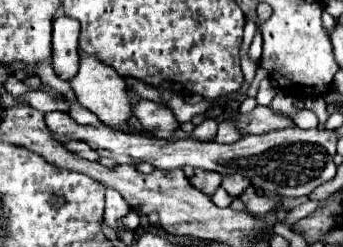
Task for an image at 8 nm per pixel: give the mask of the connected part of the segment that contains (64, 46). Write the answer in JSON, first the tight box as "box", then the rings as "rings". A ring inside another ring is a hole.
{"box":[53,17,79,79],"rings":[[[55,17],[53,19],[53,69],[61,79],[71,79],[77,71],[77,37],[79,23],[71,17]]]}

